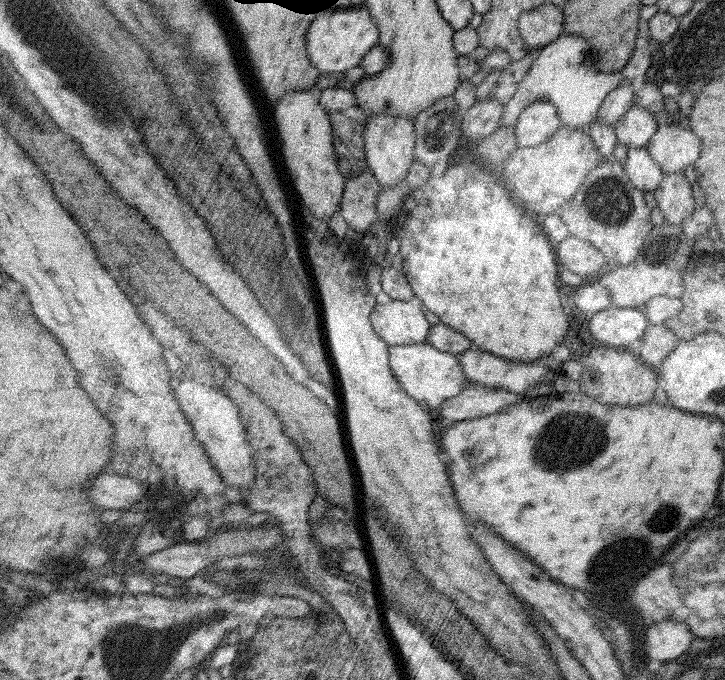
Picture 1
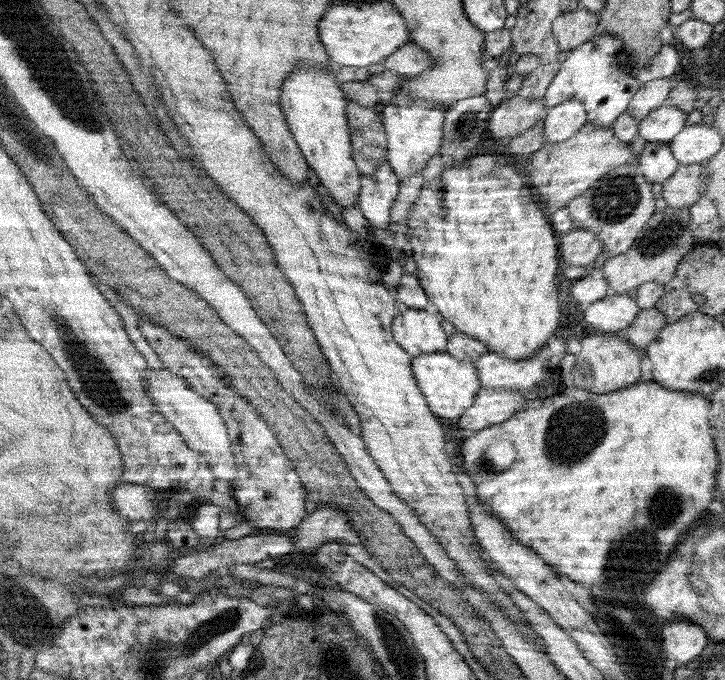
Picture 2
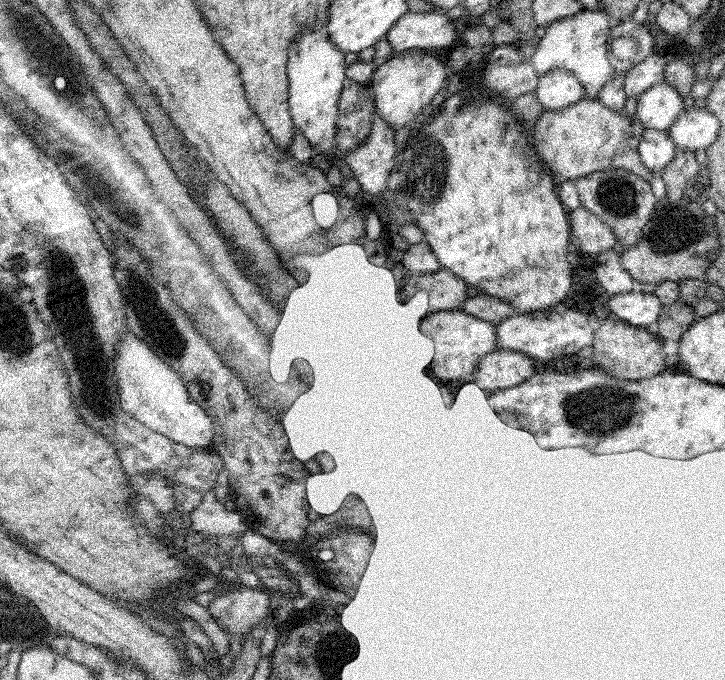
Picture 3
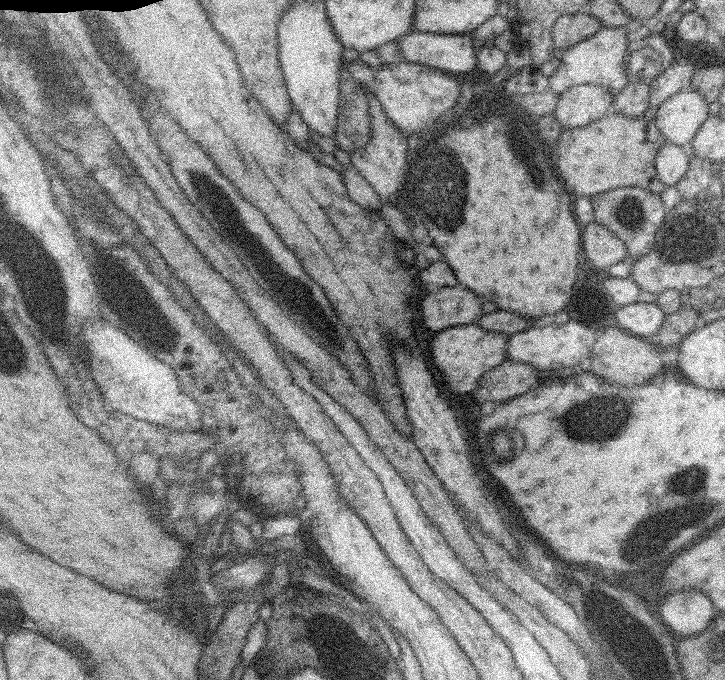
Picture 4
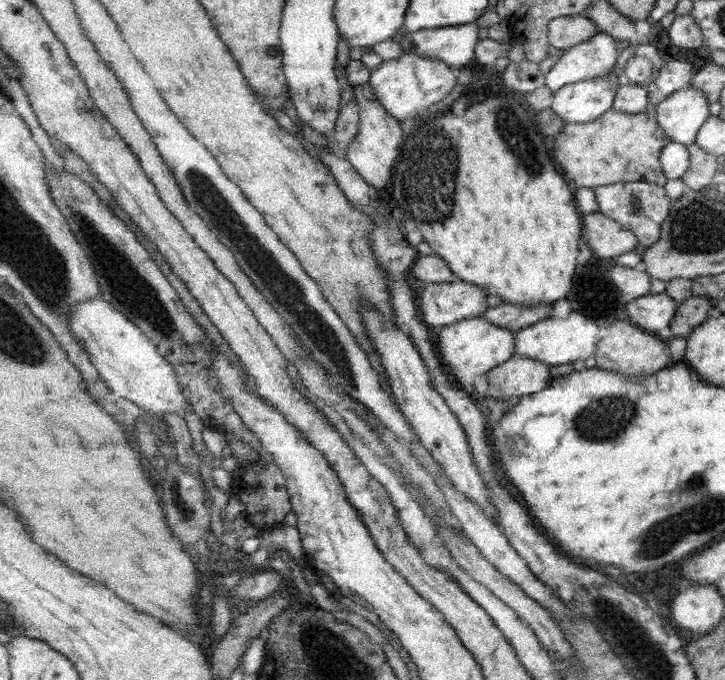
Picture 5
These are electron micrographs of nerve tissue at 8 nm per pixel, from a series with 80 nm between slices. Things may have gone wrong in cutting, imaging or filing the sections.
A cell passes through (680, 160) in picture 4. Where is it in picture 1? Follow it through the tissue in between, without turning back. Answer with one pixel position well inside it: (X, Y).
(645, 175)

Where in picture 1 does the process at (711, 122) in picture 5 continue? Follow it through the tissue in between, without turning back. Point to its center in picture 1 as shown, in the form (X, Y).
(672, 148)

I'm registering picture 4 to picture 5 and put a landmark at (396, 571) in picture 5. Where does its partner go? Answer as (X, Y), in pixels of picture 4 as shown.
(401, 568)

